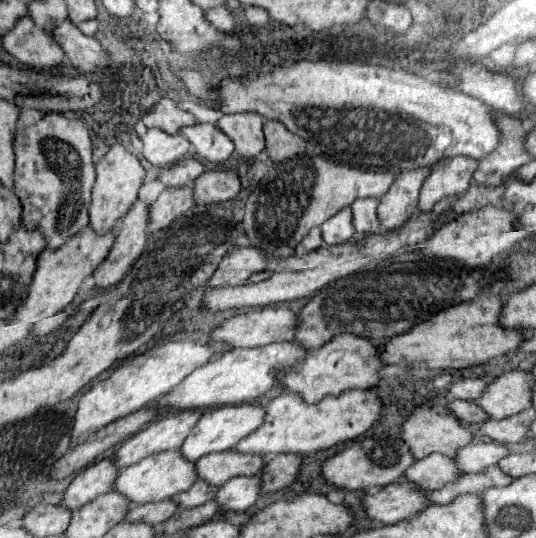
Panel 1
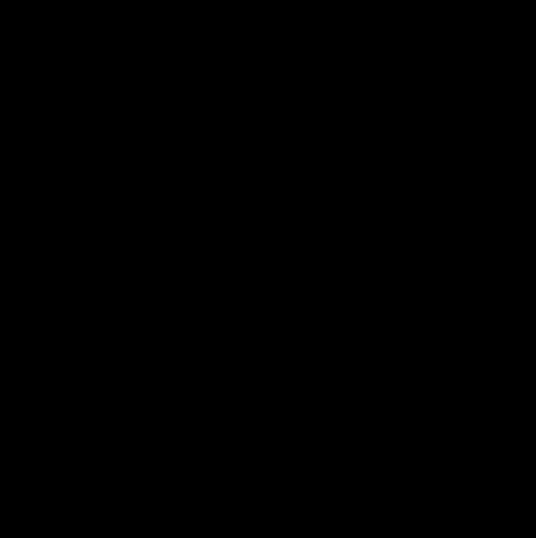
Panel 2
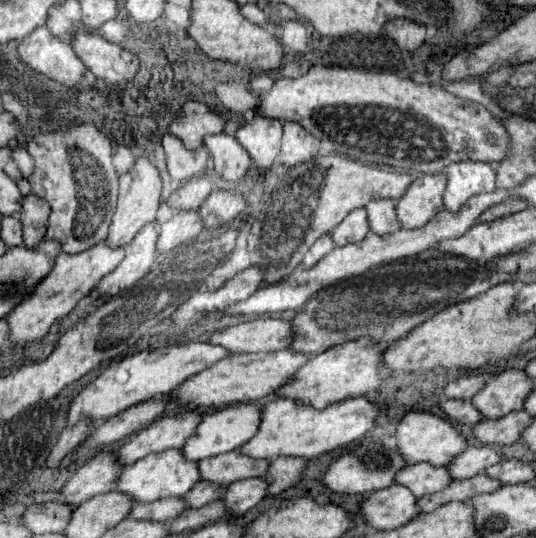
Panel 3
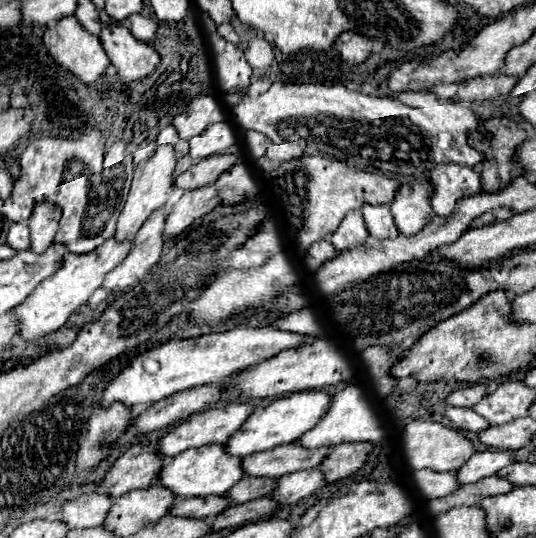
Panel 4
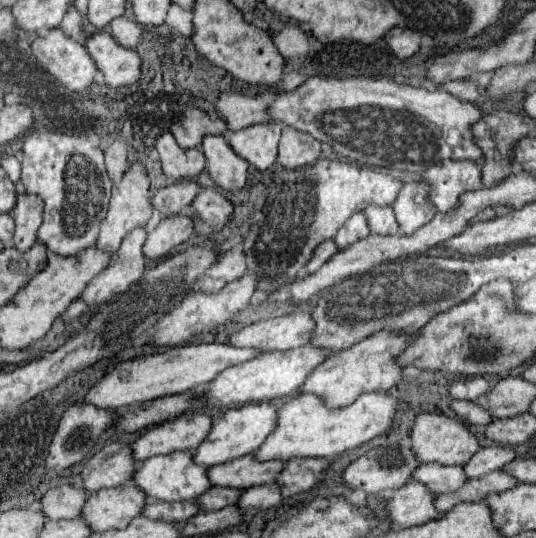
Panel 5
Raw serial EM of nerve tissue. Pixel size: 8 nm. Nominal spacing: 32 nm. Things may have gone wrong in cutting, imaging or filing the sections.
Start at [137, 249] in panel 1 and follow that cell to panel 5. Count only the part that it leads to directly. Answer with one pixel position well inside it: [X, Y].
[131, 262]

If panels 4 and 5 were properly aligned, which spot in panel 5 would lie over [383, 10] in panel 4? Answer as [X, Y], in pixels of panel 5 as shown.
[432, 0]

